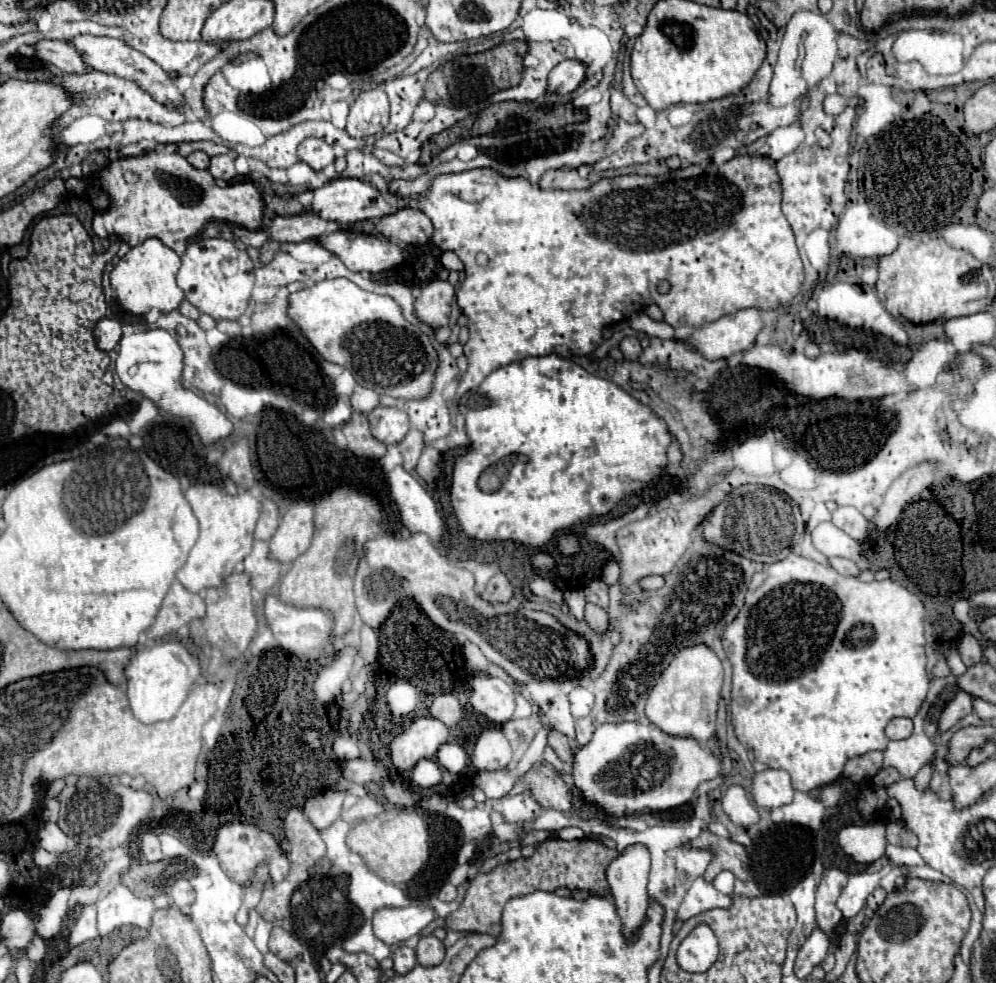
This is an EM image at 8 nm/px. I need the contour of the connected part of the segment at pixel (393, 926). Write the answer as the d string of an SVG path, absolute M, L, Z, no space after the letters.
M431 906L383 908L373 916L373 932L385 944L399 944L419 934L437 918Z

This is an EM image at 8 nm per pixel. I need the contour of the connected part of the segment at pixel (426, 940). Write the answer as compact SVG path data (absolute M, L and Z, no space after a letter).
M433 934L421 936L417 946L417 962L423 966L435 966L441 964L445 958L445 946L441 940L437 940Z

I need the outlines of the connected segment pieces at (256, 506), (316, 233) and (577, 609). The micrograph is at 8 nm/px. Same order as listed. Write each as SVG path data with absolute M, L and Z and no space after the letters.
M203 482L193 484L185 492L185 496L199 520L201 534L185 566L177 572L177 580L189 592L201 592L211 586L221 586L223 580L235 570L235 566L243 562L243 558L251 552L253 530L263 510L263 502L261 498L255 498L251 490L239 490L239 494L231 496L231 494L225 494L219 486L203 484Z
M307 210L293 216L277 216L269 228L271 240L277 242L301 242L309 238L319 238L327 232L329 220L321 218L317 212Z
M567 590L567 592L565 592L565 602L567 602L571 614L573 614L577 620L583 620L583 610L585 610L583 590Z

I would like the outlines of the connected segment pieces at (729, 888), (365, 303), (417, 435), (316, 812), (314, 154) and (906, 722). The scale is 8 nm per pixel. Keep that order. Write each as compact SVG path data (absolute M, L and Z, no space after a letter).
M721 872L715 880L713 880L713 886L719 890L719 892L723 892L723 894L733 894L733 888L735 888L735 874L733 872Z
M335 278L291 294L289 302L289 316L317 352L347 368L363 388L399 400L421 400L431 394L439 354L429 336L403 318L391 296L365 292L347 278Z
M411 430L399 444L397 448L401 450L405 462L403 462L403 468L407 468L407 472L411 472L415 466L417 466L417 460L425 448L425 440L423 440L423 434L419 430Z
M325 792L321 796L313 796L305 802L303 812L311 820L311 824L317 826L317 830L325 830L339 816L341 806L343 806L343 798L345 798L345 794L341 796L335 792Z
M313 136L299 144L297 156L301 162L309 164L313 170L323 170L327 164L331 164L335 160L333 148L325 140L319 140Z
M893 718L885 728L889 740L905 740L911 736L911 732L913 732L913 722L909 718Z

